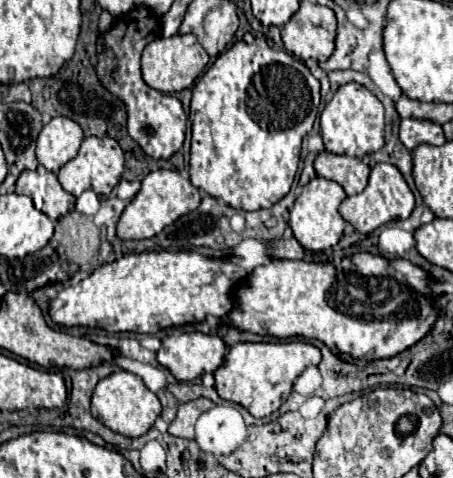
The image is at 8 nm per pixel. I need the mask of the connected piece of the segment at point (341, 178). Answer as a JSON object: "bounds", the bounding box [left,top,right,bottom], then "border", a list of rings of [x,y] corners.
{"bounds":[314,151,370,195],"border":[[[322,151],[314,159],[314,169],[318,177],[336,181],[346,191],[346,195],[360,193],[366,187],[370,175],[370,167],[358,157],[334,155],[328,151]]]}

